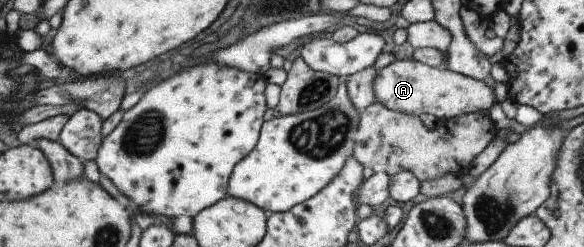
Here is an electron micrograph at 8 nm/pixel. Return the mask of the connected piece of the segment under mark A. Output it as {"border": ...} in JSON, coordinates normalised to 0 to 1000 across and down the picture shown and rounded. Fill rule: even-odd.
{"border":[[[709,239],[676,243],[654,271],[640,312],[637,364],[640,409],[664,445],[712,470],[726,453],[753,490],[813,453],[834,457],[848,417],[844,372],[829,328],[764,283],[762,271],[740,275]]]}

